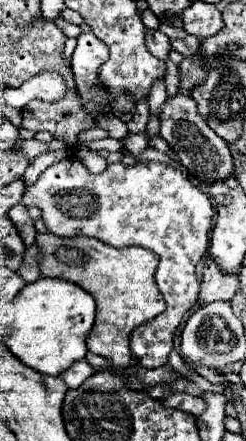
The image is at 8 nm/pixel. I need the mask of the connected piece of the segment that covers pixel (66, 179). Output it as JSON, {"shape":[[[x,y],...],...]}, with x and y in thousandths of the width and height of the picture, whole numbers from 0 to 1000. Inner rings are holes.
{"shape":[[[313,358],[248,363],[199,376],[142,417],[126,417],[85,454],[102,467],[150,467],[175,481],[175,503],[224,535],[370,535],[467,562],[573,558],[646,576],[654,594],[630,621],[638,649],[679,685],[679,703],[622,721],[614,730],[565,739],[533,757],[533,794],[557,807],[565,825],[589,834],[646,834],[679,825],[687,798],[703,789],[703,762],[744,717],[793,694],[809,671],[809,635],[793,626],[793,608],[809,590],[833,580],[850,562],[850,526],[866,503],[866,472],[850,444],[825,440],[776,408],[728,385],[654,372],[654,367],[581,367],[565,376],[500,376],[492,367],[443,372],[427,390],[370,395]]]}

